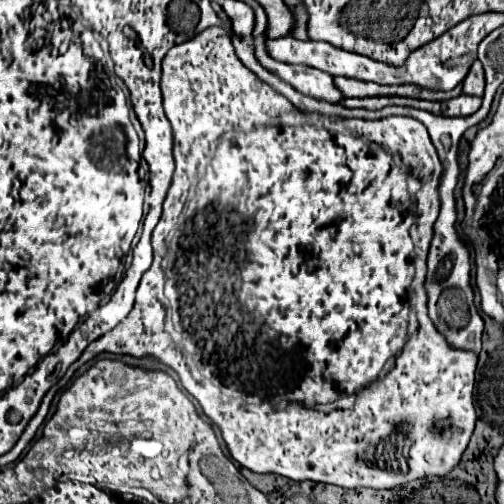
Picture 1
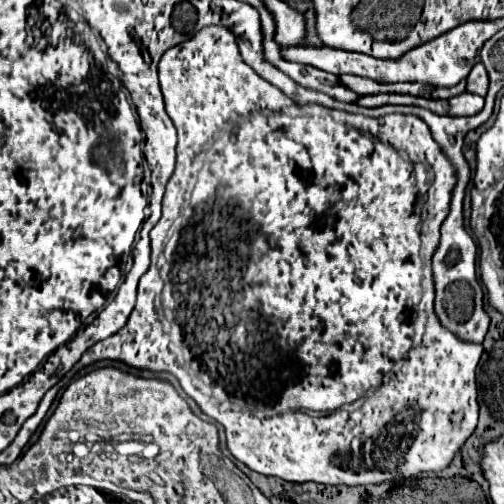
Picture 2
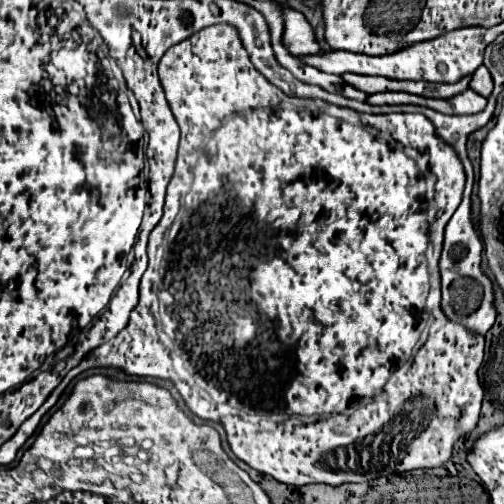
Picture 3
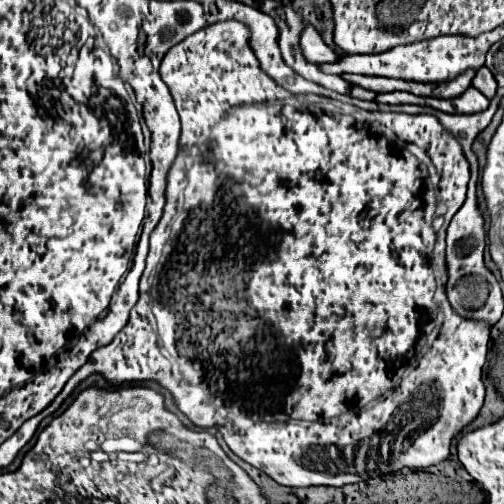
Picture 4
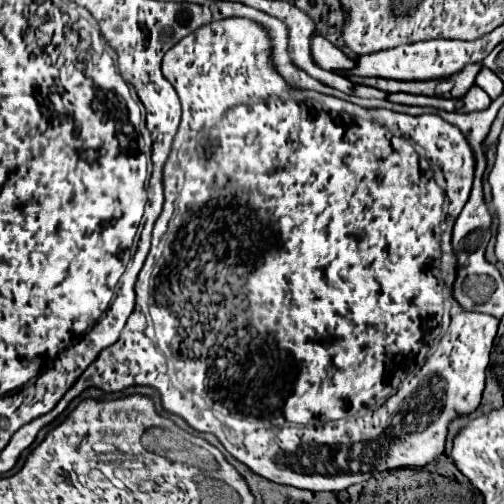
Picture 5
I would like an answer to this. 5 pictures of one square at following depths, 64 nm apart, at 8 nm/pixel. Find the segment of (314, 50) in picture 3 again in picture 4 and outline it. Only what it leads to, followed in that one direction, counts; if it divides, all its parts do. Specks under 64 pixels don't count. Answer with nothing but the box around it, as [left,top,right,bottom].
[300,24,338,64]

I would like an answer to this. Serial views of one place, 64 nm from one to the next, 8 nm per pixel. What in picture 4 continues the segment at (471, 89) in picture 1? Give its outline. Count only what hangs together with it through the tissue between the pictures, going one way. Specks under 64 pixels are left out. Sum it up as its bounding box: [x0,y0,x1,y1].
[472,66,498,98]

